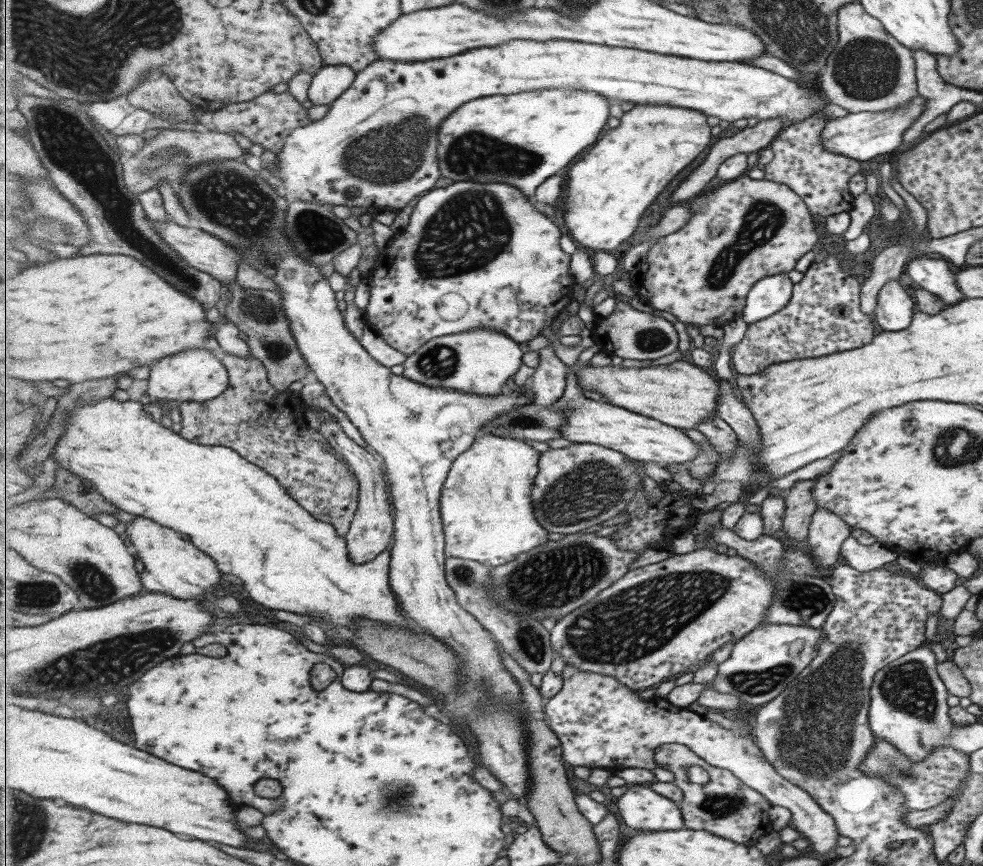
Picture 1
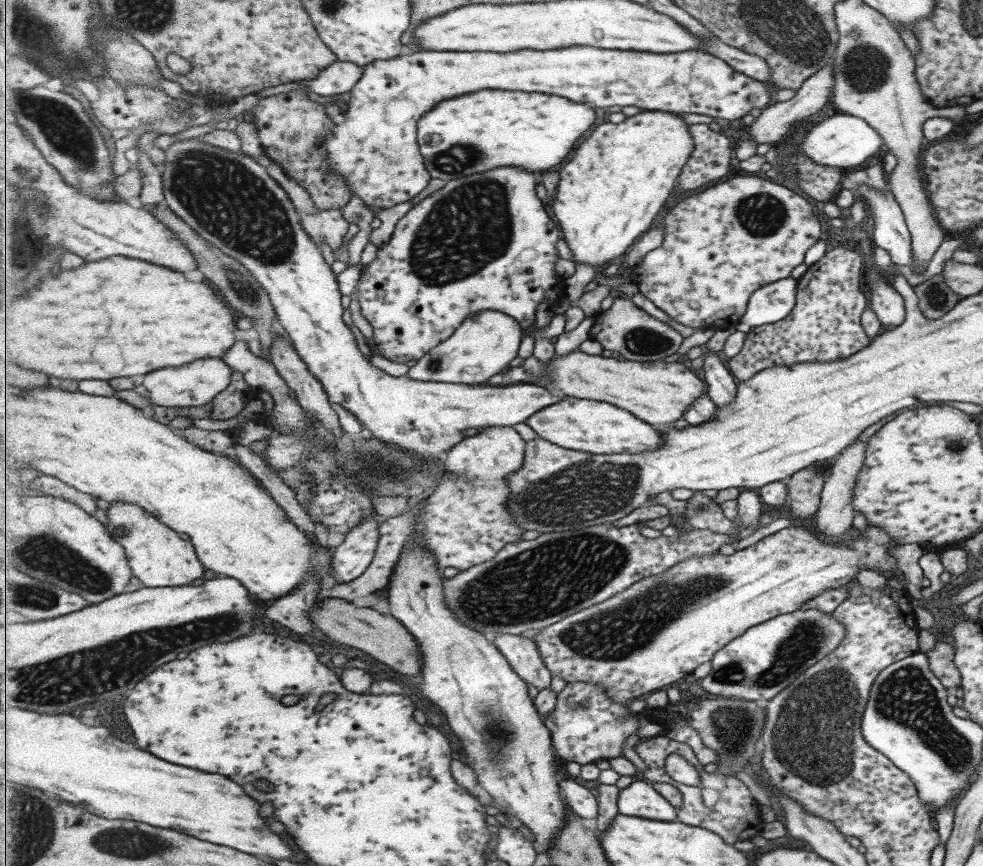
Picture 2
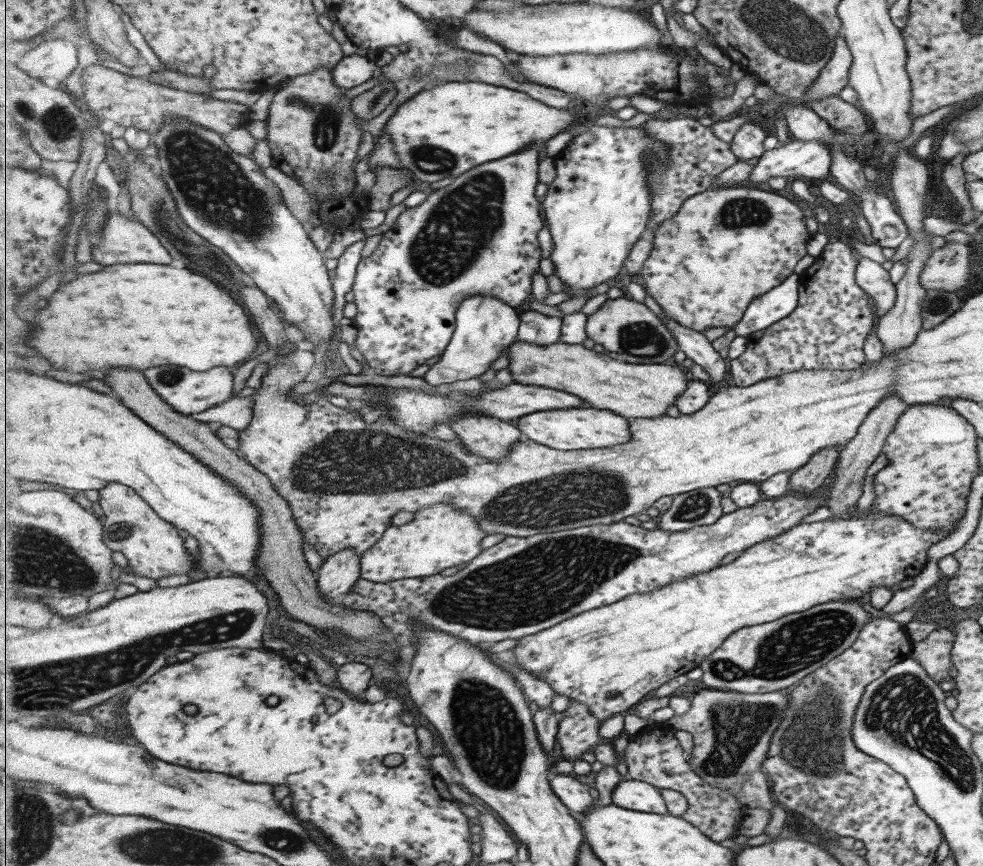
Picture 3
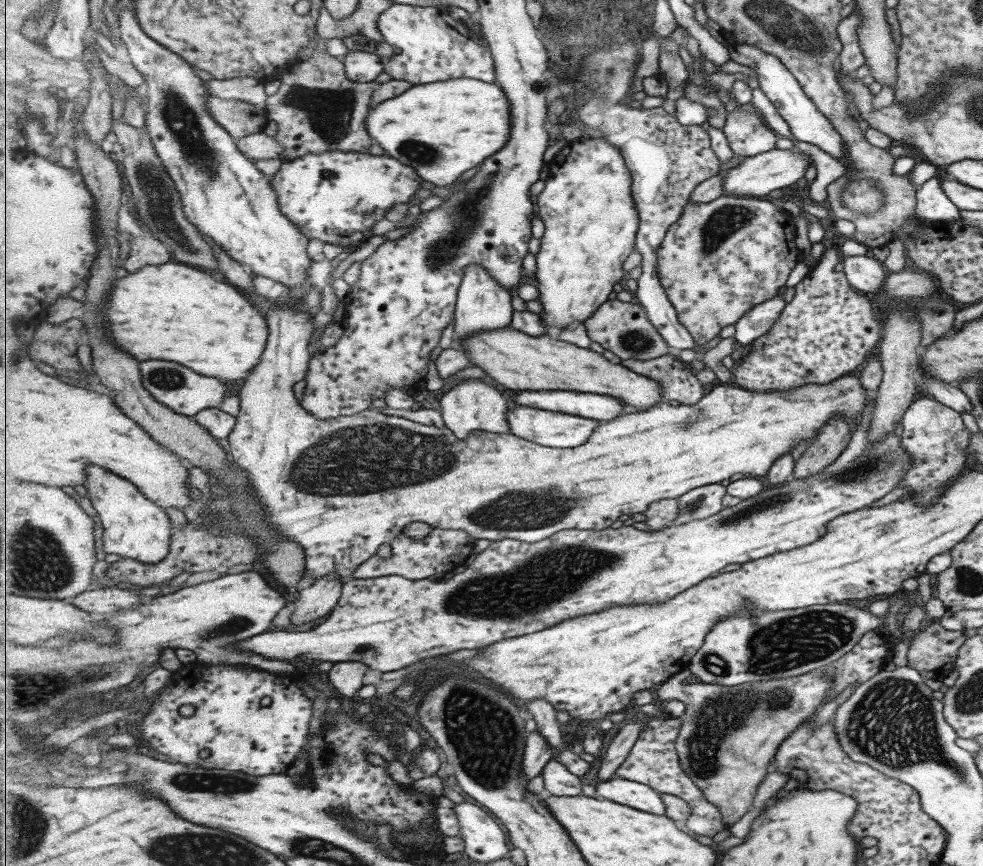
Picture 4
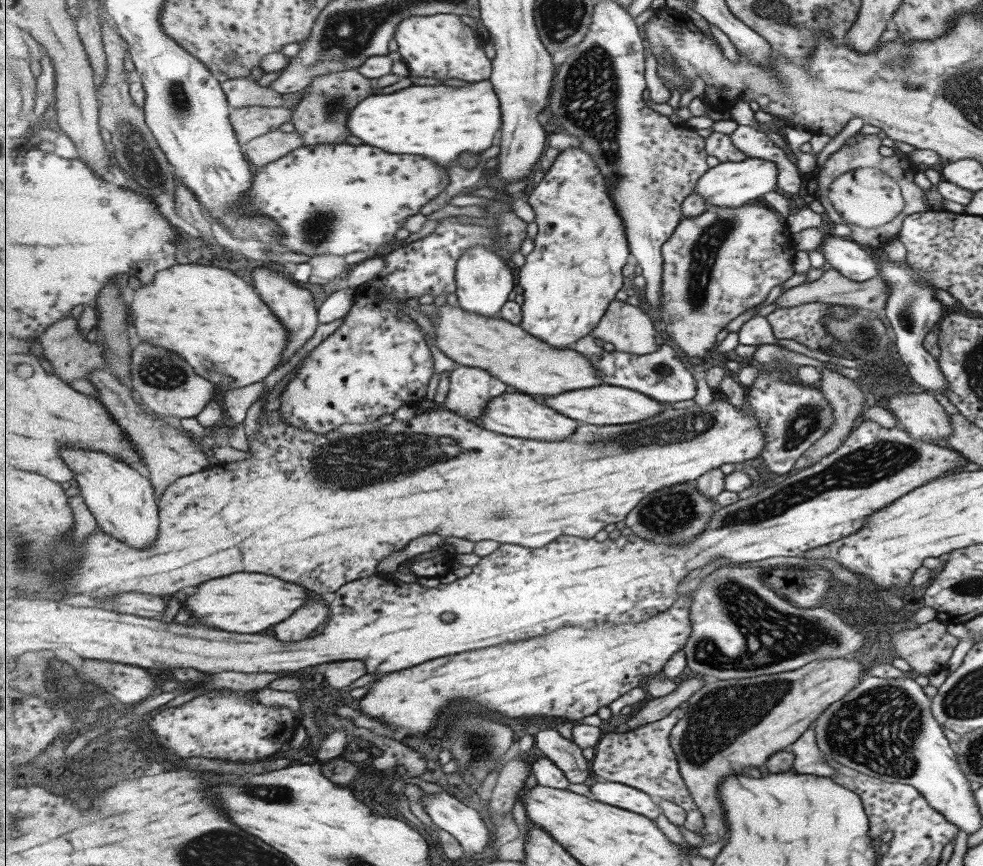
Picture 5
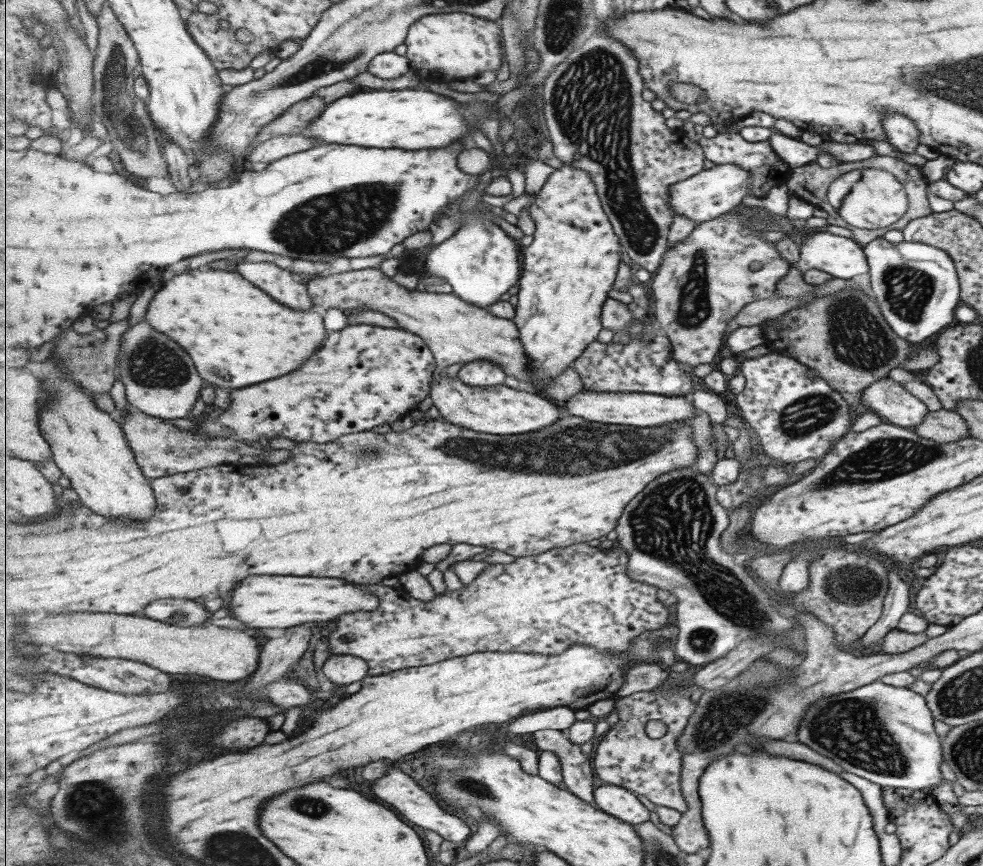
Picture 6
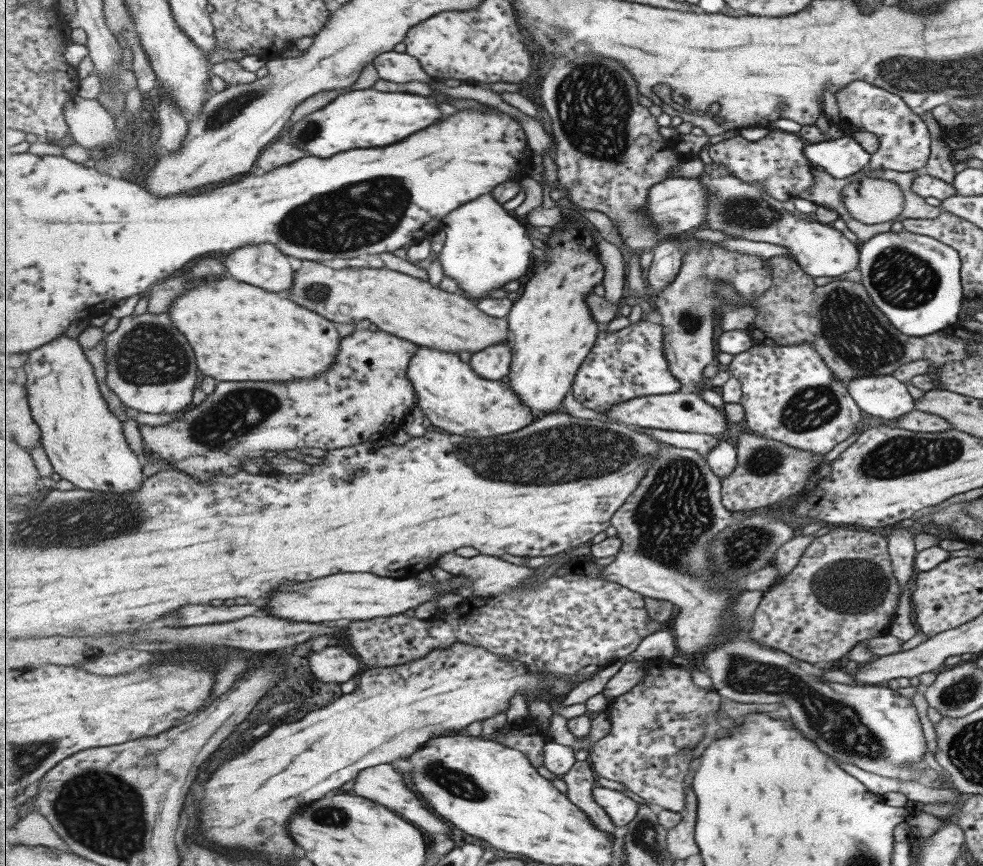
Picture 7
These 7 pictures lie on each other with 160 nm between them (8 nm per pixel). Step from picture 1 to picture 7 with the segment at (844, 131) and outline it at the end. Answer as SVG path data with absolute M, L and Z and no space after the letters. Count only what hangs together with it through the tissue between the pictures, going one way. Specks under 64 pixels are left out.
M693 177L691 180L685 178L669 178L659 184L655 184L650 190L648 200L649 217L657 229L660 238L670 238L674 235L689 235L690 232L701 228L707 220L708 204L711 199L711 191Z

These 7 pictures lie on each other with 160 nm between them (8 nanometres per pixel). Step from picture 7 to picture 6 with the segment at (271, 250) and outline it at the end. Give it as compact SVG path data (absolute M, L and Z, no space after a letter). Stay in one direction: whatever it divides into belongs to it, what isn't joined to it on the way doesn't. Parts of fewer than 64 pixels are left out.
M241 258L237 264L239 273L281 304L300 311L311 310L315 305L308 286L297 282L290 270L279 268L275 262L249 262L247 258Z

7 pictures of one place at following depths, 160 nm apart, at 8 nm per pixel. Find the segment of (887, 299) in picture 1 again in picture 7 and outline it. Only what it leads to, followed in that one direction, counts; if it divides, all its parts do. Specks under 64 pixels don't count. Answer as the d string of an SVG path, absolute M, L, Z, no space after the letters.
M707 164L703 173L697 178L711 191L708 204L707 220L701 228L721 231L726 235L738 236L755 242L767 242L784 246L798 263L799 268L813 278L844 276L849 270L857 269L858 243L850 242L841 232L832 228L831 224L817 224L801 220L789 214L783 203L773 200L763 192L761 184L745 184L737 178L725 164Z

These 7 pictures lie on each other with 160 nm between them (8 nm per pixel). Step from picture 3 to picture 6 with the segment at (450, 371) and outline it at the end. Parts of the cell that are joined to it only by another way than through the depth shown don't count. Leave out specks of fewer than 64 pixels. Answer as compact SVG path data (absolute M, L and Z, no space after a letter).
M467 216L461 220L461 226L445 239L441 244L435 246L424 256L425 267L430 274L438 274L446 279L446 282L454 290L454 294L462 300L475 306L487 309L488 306L500 302L501 296L509 292L519 279L522 278L521 260L519 251L522 250L519 241L509 236L497 222L493 222L487 216Z

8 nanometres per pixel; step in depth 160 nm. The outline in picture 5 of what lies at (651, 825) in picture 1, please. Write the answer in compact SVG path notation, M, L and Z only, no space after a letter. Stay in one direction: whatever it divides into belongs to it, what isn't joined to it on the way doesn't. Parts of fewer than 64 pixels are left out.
M606 780L595 783L589 789L590 796L595 800L637 812L651 820L655 820L657 816L663 814L657 799L631 785Z

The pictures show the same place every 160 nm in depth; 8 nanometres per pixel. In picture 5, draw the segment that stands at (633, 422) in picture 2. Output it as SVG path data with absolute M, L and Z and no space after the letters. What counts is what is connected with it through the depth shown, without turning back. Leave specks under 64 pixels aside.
M517 390L514 393L504 392L501 396L491 399L484 415L476 423L483 426L483 429L523 439L567 440L577 434L575 430L579 428L581 422L555 412L554 408L546 405L539 397L519 392Z

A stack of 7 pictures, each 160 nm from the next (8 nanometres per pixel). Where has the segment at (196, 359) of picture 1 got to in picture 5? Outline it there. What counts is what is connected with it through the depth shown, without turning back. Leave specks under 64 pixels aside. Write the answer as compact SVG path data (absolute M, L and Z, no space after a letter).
M139 344L132 354L131 380L132 388L142 404L154 414L163 414L181 418L196 418L209 404L215 394L214 382L209 382L195 374L193 366L181 358L179 354L171 352L153 344Z

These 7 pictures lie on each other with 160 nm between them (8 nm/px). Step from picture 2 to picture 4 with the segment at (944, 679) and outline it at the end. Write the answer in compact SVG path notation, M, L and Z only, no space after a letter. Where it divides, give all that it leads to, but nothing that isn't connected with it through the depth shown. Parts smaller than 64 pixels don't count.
M929 621L921 632L906 636L909 645L906 666L913 668L924 679L942 680L954 668L955 654L965 638L961 631L947 631L937 621Z

